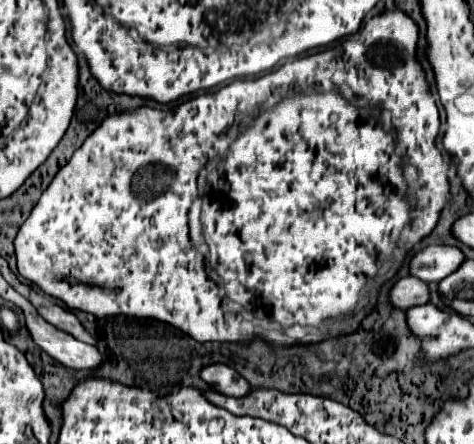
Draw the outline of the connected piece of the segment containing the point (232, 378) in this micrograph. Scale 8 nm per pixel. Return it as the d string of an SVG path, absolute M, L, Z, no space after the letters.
M208 365L208 367L202 367L200 371L200 377L218 393L224 393L224 395L232 395L232 397L242 397L250 391L250 385L244 377L240 377L232 367L228 365Z

